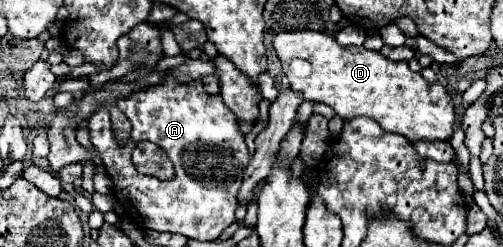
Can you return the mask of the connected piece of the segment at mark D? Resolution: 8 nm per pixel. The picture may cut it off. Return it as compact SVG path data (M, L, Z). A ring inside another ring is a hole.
M316 30L280 32L272 44L290 88L300 92L304 100L328 104L342 120L366 116L376 120L386 132L400 134L410 142L448 140L454 132L456 110L452 98L442 84L428 84L406 62L384 60L378 52L370 52L364 46L340 46L334 36ZM296 62L304 64L302 72L296 72Z

